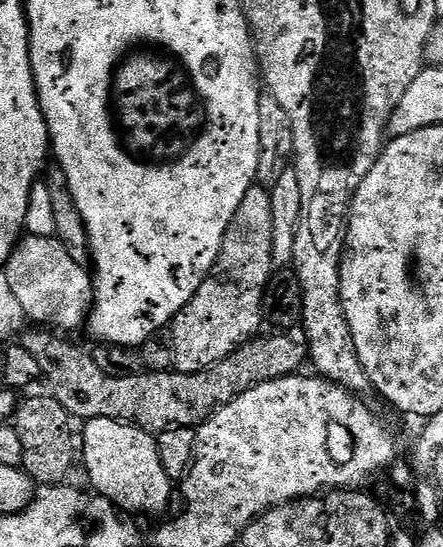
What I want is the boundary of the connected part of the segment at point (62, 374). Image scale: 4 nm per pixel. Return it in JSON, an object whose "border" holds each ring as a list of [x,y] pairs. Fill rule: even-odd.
{"border":[[[26,330],[20,336],[19,345],[34,355],[35,361],[39,361],[41,379],[49,386],[46,387],[48,394],[59,401],[63,409],[67,409],[70,417],[77,421],[113,419],[150,433],[160,433],[172,427],[196,429],[219,409],[226,407],[236,395],[247,393],[247,389],[260,383],[296,375],[307,363],[306,348],[298,340],[297,344],[295,340],[288,339],[288,334],[273,333],[270,339],[250,339],[223,361],[199,373],[184,375],[172,370],[151,371],[135,377],[107,377],[107,373],[95,365],[88,350],[60,339],[65,337],[52,330],[33,330],[37,331]]]}

